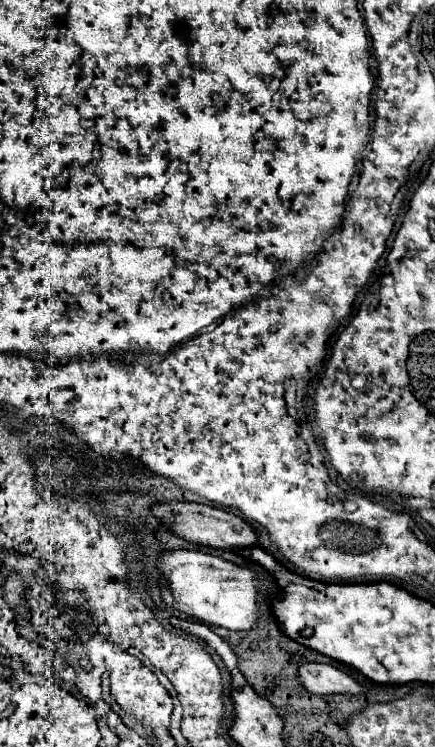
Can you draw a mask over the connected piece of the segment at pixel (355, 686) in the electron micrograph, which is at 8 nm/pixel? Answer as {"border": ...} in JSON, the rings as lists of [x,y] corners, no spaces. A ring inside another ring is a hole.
{"border":[[[305,663],[299,667],[299,681],[309,693],[315,695],[339,695],[339,693],[367,693],[363,685],[359,685],[353,677],[343,673],[341,669],[325,663]]]}

